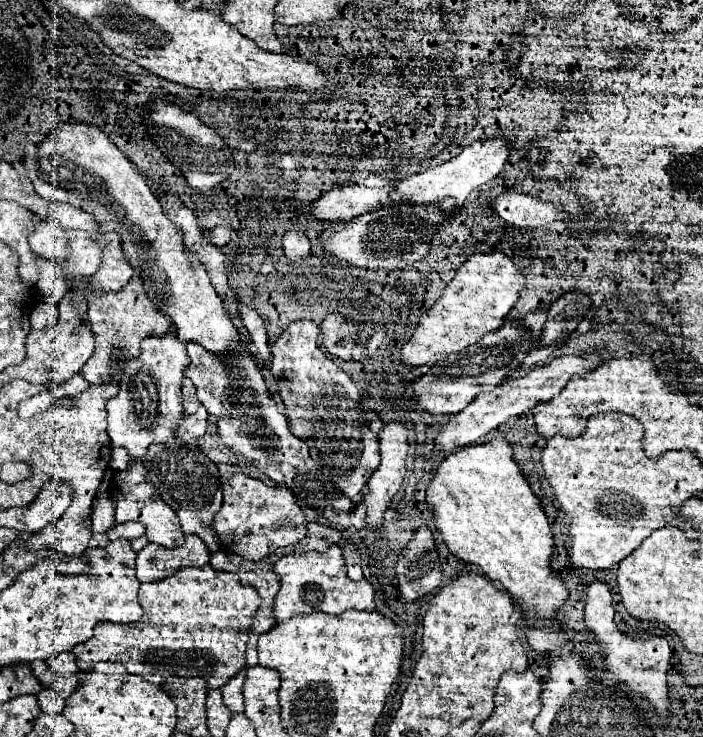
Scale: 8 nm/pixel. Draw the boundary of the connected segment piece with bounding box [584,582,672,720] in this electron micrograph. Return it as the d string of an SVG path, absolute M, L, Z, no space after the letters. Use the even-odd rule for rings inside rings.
M594 582L588 586L586 592L586 626L596 634L596 640L600 642L600 646L604 648L606 656L604 656L604 664L606 668L616 674L620 680L624 680L634 692L636 690L646 690L646 692L638 692L642 694L654 708L660 720L666 720L668 716L668 706L670 706L670 698L668 698L668 684L666 684L666 676L670 670L670 646L668 640L662 636L652 636L652 638L640 638L640 636L628 636L624 632L620 632L614 624L614 608L612 608L612 594L608 590L608 586L604 582Z

